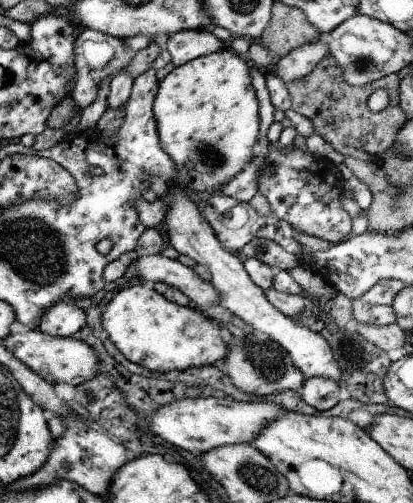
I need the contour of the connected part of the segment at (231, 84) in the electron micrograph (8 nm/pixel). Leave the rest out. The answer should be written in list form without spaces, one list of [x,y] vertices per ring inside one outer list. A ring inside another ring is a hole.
[[[229,49],[225,52],[219,50],[217,52],[197,57],[195,60],[186,62],[185,64],[175,67],[161,82],[161,88],[158,89],[158,94],[154,100],[154,115],[159,126],[159,138],[163,138],[163,150],[167,150],[167,154],[171,154],[171,160],[175,163],[178,182],[185,186],[186,189],[195,190],[195,192],[215,192],[221,190],[236,174],[239,174],[247,162],[253,158],[253,144],[255,144],[255,136],[257,136],[257,128],[259,118],[259,101],[255,94],[255,89],[251,84],[251,75],[247,64],[241,60],[241,56],[235,56]]]

